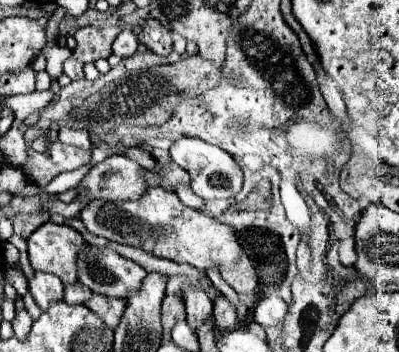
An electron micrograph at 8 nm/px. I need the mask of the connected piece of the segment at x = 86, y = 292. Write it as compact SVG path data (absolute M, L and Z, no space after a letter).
M80 282L68 284L68 286L64 288L64 302L66 302L66 304L84 304L90 296L92 296L90 288L86 288L86 286L80 284Z

